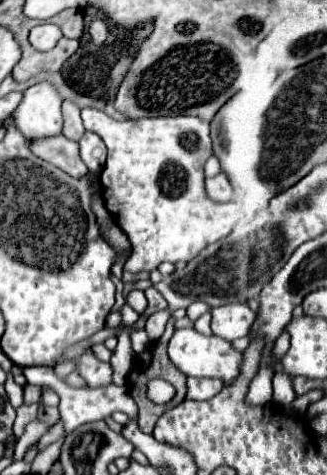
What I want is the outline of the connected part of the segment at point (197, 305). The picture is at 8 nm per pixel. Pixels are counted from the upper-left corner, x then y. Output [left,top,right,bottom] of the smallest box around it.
[187,301,211,321]

